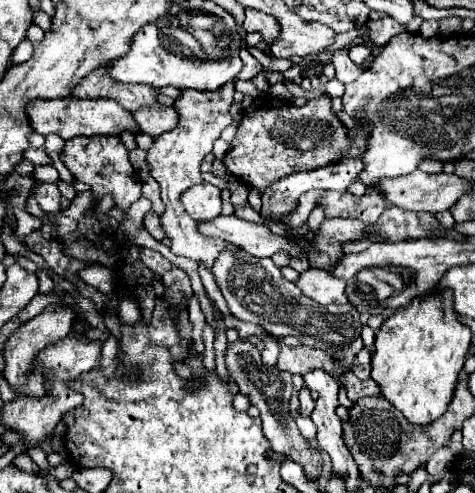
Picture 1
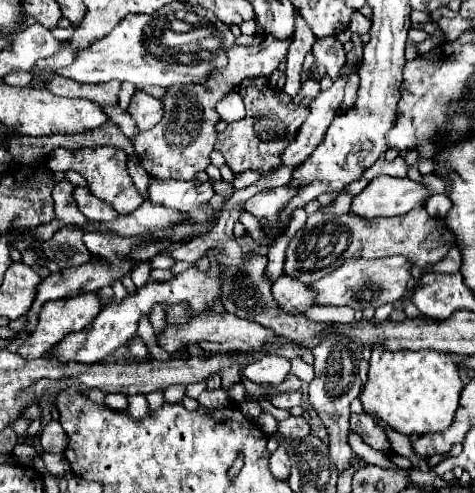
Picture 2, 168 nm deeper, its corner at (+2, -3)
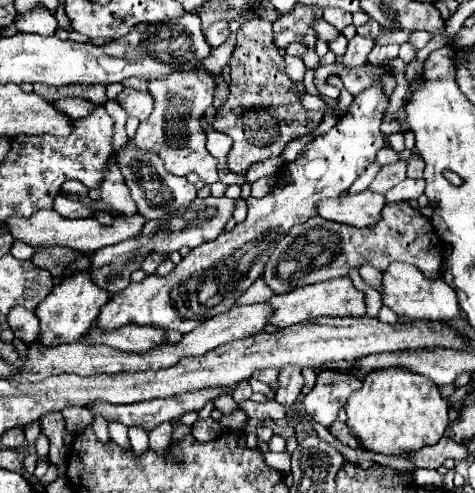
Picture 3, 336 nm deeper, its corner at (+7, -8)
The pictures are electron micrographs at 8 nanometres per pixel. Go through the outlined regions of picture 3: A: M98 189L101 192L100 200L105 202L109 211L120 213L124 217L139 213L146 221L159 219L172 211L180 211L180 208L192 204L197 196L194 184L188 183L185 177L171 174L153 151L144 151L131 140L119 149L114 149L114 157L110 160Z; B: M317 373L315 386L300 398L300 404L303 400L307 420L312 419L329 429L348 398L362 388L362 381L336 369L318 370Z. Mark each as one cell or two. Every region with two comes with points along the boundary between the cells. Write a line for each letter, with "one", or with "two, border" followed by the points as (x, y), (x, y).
A: two, border (113, 159), (129, 190), (137, 213)
B: one

